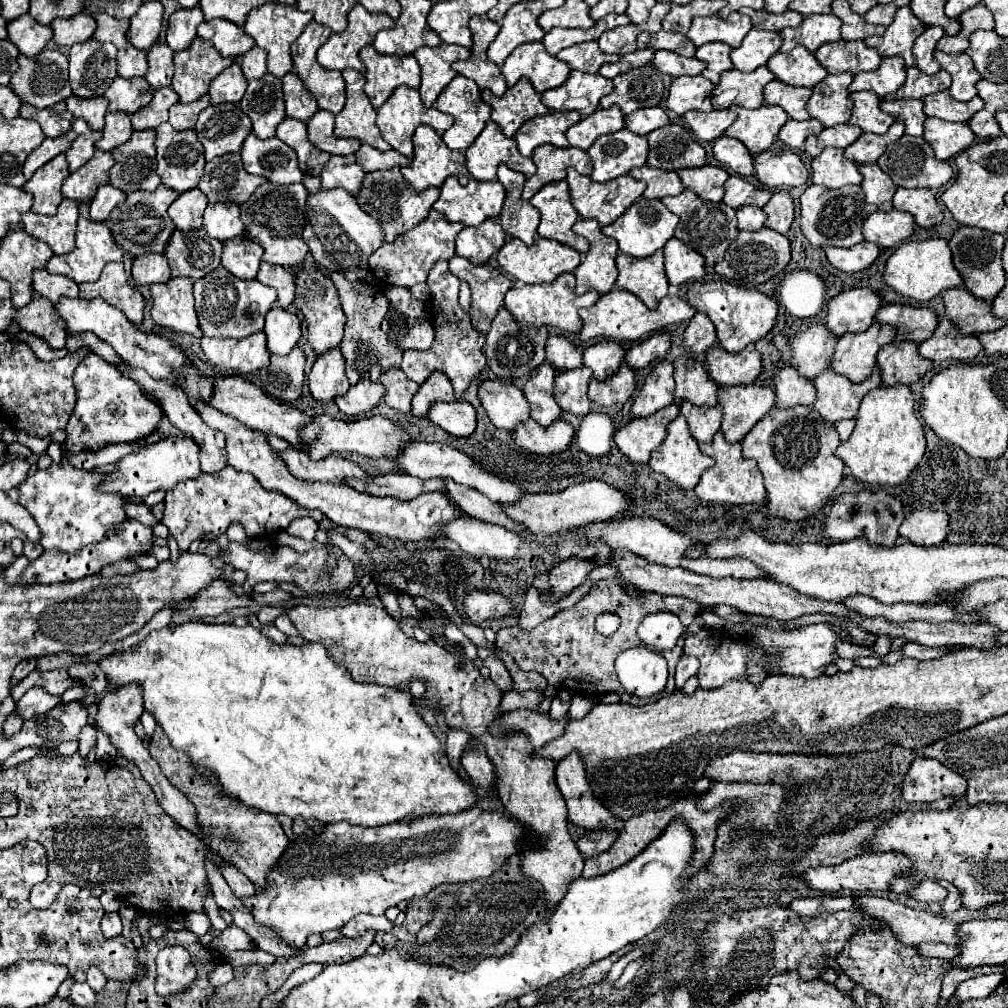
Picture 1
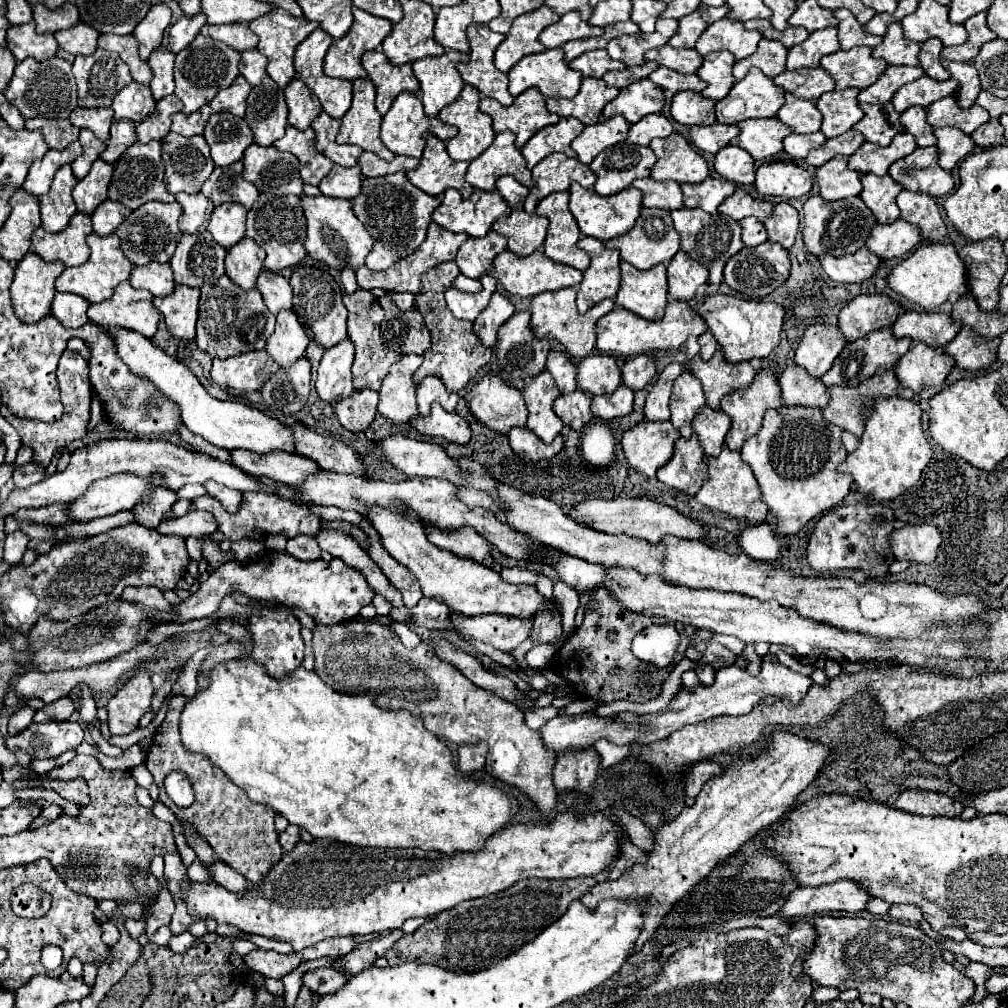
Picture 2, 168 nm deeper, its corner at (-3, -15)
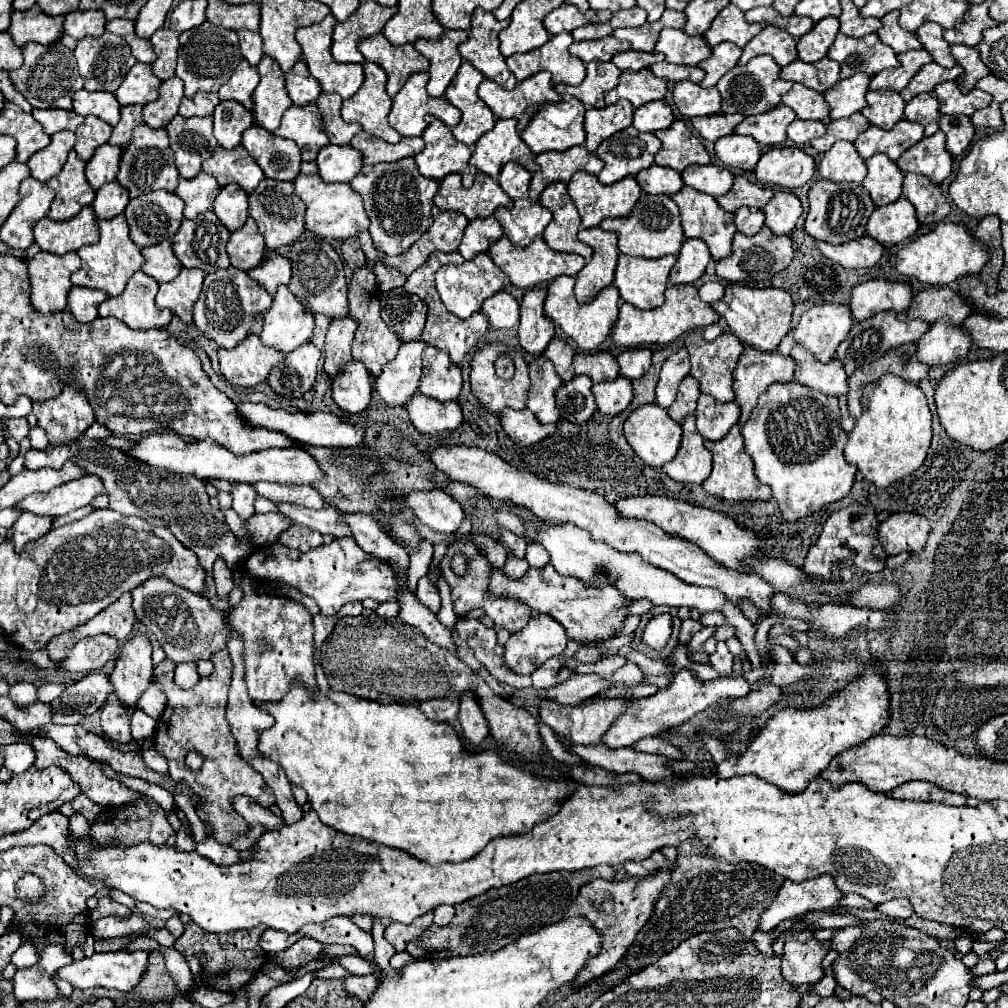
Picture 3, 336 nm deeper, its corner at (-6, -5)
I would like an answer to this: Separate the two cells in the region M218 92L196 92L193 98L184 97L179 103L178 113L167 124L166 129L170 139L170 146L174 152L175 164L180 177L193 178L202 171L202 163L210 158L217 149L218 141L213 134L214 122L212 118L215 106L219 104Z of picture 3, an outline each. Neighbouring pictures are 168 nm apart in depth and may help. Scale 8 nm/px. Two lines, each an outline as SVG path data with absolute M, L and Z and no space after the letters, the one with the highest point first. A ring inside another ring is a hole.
M196 92L193 98L184 97L181 99L178 114L185 118L209 116L213 114L219 101L218 92Z
M177 113L173 120L167 124L166 129L180 177L190 179L197 176L202 171L202 163L204 160L210 158L218 146L218 141L213 134L214 122L212 115L185 118Z

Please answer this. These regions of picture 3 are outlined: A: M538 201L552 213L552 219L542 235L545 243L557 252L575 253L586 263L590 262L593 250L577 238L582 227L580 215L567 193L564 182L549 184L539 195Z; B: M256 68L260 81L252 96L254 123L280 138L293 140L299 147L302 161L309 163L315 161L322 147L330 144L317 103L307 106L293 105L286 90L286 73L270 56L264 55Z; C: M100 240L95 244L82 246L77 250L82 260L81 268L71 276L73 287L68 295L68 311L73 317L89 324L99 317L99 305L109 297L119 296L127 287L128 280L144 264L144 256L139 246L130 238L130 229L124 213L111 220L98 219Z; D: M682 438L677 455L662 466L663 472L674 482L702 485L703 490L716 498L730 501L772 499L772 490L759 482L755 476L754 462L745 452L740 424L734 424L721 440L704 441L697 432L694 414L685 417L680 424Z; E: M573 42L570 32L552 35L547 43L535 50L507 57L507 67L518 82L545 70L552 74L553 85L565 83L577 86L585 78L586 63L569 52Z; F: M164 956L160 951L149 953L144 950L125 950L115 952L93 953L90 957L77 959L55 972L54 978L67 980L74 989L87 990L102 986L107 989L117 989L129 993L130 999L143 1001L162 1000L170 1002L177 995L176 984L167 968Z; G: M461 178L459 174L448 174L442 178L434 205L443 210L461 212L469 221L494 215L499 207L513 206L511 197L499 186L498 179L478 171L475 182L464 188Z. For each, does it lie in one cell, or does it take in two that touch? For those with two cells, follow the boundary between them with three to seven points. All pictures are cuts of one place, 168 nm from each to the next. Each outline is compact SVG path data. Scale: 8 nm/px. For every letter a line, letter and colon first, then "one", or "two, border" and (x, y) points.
A: one
B: two, border (292, 105), (282, 114), (278, 126), (272, 132)
C: two, border (73, 285), (103, 289), (110, 296)
D: two, border (704, 441), (703, 443), (711, 455), (711, 471), (702, 484)
E: one
F: two, border (150, 953), (145, 972), (132, 989), (127, 992)
G: one

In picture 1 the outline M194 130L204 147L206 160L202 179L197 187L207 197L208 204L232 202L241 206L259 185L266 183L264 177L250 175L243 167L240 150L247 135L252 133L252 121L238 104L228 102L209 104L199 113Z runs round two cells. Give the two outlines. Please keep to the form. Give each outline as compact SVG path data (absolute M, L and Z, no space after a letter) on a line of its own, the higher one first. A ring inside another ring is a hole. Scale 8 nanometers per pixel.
M235 103L209 104L203 109L194 128L204 147L206 161L226 153L240 152L243 141L252 133L252 121Z
M235 152L206 161L197 187L210 205L232 202L241 206L262 183L266 183L266 179L247 173L240 152Z

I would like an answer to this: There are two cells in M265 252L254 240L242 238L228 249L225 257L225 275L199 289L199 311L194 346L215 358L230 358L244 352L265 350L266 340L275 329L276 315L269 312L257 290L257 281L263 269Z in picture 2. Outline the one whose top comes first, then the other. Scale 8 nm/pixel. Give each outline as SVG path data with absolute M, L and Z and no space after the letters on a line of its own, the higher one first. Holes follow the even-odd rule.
M244 237L227 251L225 276L229 276L242 290L257 289L258 276L263 269L264 260L263 248L254 240Z
M222 276L212 284L203 284L199 289L201 296L199 298L199 311L196 323L196 336L194 346L204 350L215 358L230 358L238 356L244 352L265 350L266 340L273 334L275 329L276 315L269 312L265 302L260 295L260 291L242 290L229 276Z

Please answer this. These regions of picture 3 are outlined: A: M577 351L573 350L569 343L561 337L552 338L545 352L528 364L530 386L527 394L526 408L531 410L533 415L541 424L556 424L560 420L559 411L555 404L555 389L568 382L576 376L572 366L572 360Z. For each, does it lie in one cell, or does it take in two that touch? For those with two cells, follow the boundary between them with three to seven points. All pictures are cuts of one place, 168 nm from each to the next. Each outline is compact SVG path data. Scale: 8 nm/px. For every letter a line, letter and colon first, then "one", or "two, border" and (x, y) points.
A: two, border (541, 355), (552, 364), (555, 373), (563, 381)

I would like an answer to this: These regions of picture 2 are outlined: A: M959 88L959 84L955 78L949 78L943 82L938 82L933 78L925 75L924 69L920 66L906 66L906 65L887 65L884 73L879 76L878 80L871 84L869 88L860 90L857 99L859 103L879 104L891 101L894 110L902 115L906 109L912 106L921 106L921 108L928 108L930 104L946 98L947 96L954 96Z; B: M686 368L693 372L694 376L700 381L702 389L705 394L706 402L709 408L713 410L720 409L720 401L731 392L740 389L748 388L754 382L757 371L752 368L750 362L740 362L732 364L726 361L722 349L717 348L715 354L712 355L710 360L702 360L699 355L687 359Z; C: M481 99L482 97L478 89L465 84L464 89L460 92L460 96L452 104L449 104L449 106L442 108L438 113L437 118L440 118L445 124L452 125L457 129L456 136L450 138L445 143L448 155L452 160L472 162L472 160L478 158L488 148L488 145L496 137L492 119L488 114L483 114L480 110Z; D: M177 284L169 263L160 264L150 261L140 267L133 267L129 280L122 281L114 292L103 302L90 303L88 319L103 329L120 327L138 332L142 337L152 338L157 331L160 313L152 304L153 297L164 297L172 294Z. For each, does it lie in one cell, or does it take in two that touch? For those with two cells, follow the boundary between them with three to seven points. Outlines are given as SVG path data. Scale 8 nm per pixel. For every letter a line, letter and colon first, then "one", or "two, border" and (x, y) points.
A: two, border (924, 75), (906, 83), (891, 100)
B: one
C: one
D: two, border (129, 280), (133, 287), (146, 289), (153, 296)

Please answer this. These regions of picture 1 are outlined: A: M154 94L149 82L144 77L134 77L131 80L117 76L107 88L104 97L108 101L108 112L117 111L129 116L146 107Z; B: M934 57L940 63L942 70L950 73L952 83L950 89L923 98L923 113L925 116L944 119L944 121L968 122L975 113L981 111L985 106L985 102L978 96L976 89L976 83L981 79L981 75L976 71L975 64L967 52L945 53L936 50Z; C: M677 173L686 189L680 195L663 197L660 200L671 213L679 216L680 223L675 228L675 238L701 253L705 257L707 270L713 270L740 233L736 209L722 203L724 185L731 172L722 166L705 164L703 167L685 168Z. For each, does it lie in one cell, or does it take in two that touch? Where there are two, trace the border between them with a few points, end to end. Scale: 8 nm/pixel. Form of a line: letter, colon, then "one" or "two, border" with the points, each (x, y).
A: one
B: two, border (948, 89), (949, 93), (959, 101), (969, 100), (973, 96), (977, 96)
C: two, border (686, 189), (690, 188), (704, 200), (721, 202)

